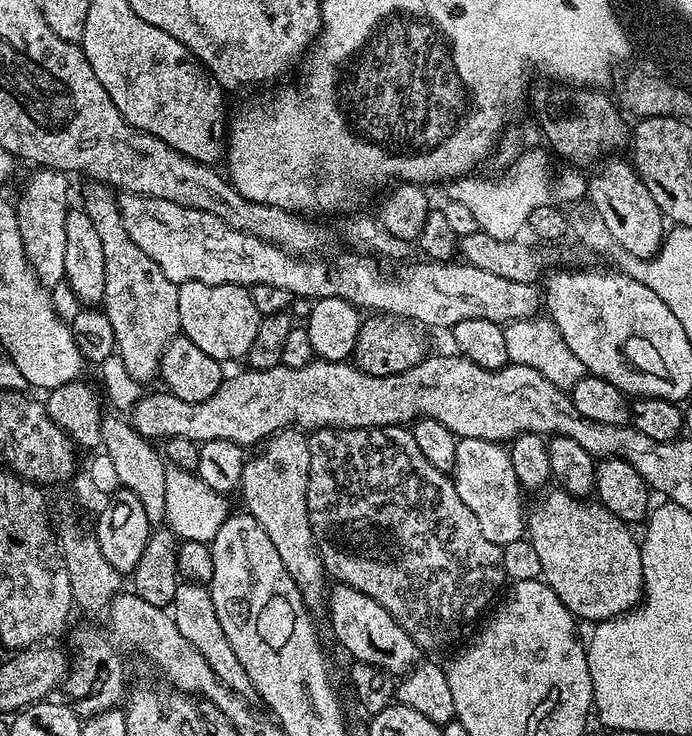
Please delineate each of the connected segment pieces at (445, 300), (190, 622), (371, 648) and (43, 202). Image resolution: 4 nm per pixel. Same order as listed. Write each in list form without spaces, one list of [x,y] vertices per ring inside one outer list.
[[[125,192],[119,197],[119,201],[122,222],[126,226],[126,234],[130,234],[130,239],[134,242],[134,246],[138,246],[138,250],[142,250],[142,254],[146,254],[146,258],[152,258],[154,262],[157,262],[166,278],[177,286],[186,282],[206,282],[214,286],[265,284],[266,286],[278,286],[289,292],[293,298],[309,296],[309,301],[312,302],[337,296],[356,305],[361,310],[372,308],[368,310],[376,314],[399,316],[402,320],[419,322],[425,329],[450,330],[458,322],[466,322],[466,318],[482,318],[503,326],[512,320],[533,319],[539,313],[536,311],[541,311],[542,308],[542,292],[536,284],[512,282],[465,262],[423,262],[424,264],[416,264],[413,268],[406,269],[401,274],[400,280],[395,280],[392,276],[383,276],[374,265],[367,264],[364,260],[344,260],[337,268],[331,268],[324,258],[294,256],[269,240],[263,240],[257,236],[251,236],[249,232],[239,232],[226,226],[226,222],[222,222],[222,218],[214,218],[214,214],[178,206],[174,202],[166,202],[162,198],[150,198],[133,192]]]
[[[180,582],[171,602],[170,611],[174,626],[178,626],[182,638],[186,638],[186,642],[190,642],[190,646],[194,646],[194,650],[198,650],[202,658],[206,658],[206,663],[210,665],[210,670],[214,670],[214,674],[218,674],[222,686],[234,690],[234,694],[239,696],[251,697],[252,683],[242,662],[238,662],[238,654],[234,654],[234,650],[230,650],[230,642],[226,642],[222,622],[218,622],[218,614],[214,611],[214,598],[211,591],[203,583]]]
[[[337,583],[327,597],[327,612],[337,642],[352,655],[353,661],[370,662],[393,674],[403,674],[417,663],[418,649],[414,638],[410,638],[410,634],[406,634],[406,630],[402,630],[402,626],[398,626],[398,622],[374,602],[374,598],[366,598],[366,594]]]
[[[40,168],[24,184],[24,193],[14,207],[21,231],[22,242],[29,264],[39,276],[41,284],[47,289],[64,280],[66,270],[66,216],[70,209],[68,203],[69,177],[53,168]]]

